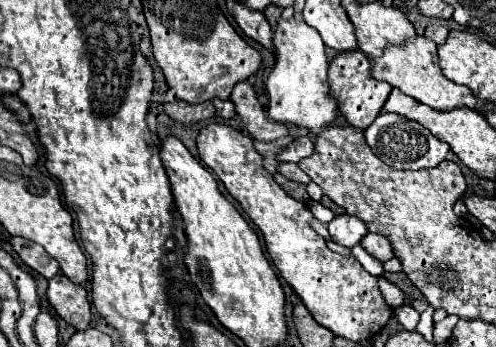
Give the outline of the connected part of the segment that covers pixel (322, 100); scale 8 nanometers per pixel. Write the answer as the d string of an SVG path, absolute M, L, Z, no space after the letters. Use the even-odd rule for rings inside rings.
M279 20L279 26L273 32L273 44L277 62L267 80L267 114L277 122L307 128L313 136L317 136L327 126L333 126L341 114L327 82L325 44L319 32L315 32L309 24L297 20Z

